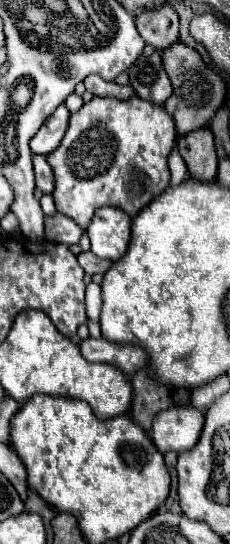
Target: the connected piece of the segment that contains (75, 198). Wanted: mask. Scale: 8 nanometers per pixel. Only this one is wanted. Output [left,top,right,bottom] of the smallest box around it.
[47,96,175,230]

